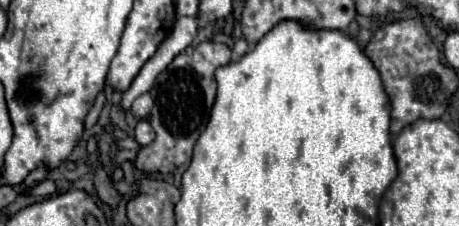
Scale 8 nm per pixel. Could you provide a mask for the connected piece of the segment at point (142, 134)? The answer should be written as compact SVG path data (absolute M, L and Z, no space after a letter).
M140 120L136 126L136 142L140 146L148 146L154 142L154 138L156 138L156 134L154 134L152 126L148 124L148 120Z

